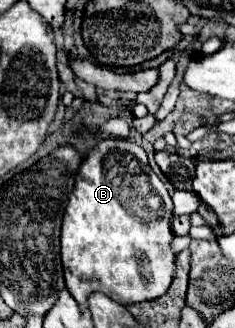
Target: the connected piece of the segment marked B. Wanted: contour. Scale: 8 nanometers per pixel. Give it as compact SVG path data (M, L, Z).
M106 139L106 141L98 141L98 145L86 155L86 159L80 165L80 171L76 175L76 185L74 191L70 195L66 213L64 213L64 221L62 221L62 265L64 265L64 279L66 279L66 287L70 289L70 295L78 301L80 309L88 307L88 295L90 293L106 293L110 299L122 303L122 305L132 305L132 303L140 303L140 301L152 301L162 297L168 287L172 285L172 279L176 275L176 253L172 251L172 239L174 239L174 231L172 231L172 199L168 195L168 189L164 187L164 183L156 177L156 173L152 173L148 159L146 159L146 151L130 141L122 141L122 139Z

